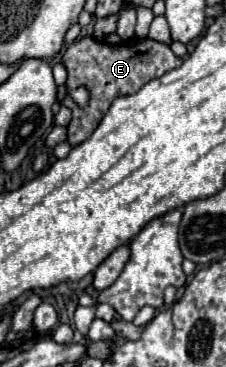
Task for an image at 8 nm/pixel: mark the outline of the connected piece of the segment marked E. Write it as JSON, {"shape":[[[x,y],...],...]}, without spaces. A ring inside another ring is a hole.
{"shape":[[[86,37],[86,39],[78,39],[66,49],[66,53],[62,55],[62,65],[68,71],[66,89],[76,89],[78,85],[86,85],[90,91],[90,103],[84,109],[78,109],[78,105],[70,97],[64,97],[62,101],[62,105],[72,109],[72,121],[68,125],[68,143],[74,147],[92,135],[92,131],[100,125],[100,119],[106,115],[106,111],[110,109],[116,97],[136,93],[148,81],[162,77],[164,73],[182,65],[182,59],[178,59],[168,45],[152,39],[134,39],[126,45],[112,47],[92,37]]]}

